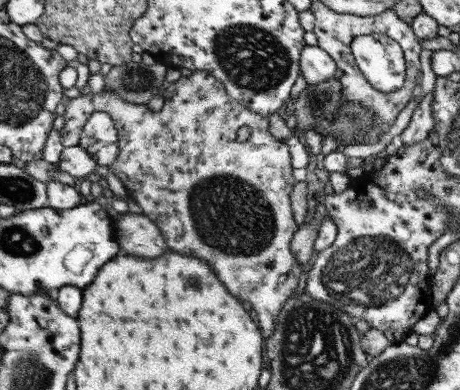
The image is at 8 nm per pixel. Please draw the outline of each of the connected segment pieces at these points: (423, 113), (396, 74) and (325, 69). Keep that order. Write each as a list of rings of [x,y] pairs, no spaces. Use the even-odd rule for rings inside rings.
[[[432,91],[423,94],[419,100],[419,104],[413,111],[409,125],[401,134],[401,143],[404,148],[408,148],[413,144],[418,144],[425,140],[434,127],[434,121],[431,113],[431,104],[433,102]]]
[[[377,33],[355,36],[350,51],[363,78],[377,91],[390,93],[403,84],[405,60],[393,39]]]
[[[305,45],[299,56],[299,74],[307,85],[323,82],[335,74],[335,63],[325,50]]]

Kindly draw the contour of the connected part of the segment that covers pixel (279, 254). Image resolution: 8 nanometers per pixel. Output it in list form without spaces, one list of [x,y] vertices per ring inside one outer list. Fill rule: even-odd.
[[[195,70],[192,71],[190,76],[179,77],[176,81],[168,84],[163,99],[163,107],[159,112],[151,112],[143,104],[131,104],[123,101],[123,99],[121,99],[119,95],[115,95],[113,91],[102,91],[100,93],[90,92],[86,95],[72,93],[69,95],[69,100],[65,105],[65,114],[63,114],[65,125],[63,129],[59,131],[62,144],[64,148],[77,145],[80,140],[80,130],[89,119],[89,116],[93,112],[105,112],[113,122],[118,139],[117,158],[113,160],[114,164],[107,166],[110,171],[109,174],[115,175],[115,177],[121,181],[121,184],[127,192],[127,196],[141,208],[141,214],[155,223],[157,229],[161,231],[165,243],[173,252],[177,252],[177,254],[181,254],[181,256],[193,256],[193,258],[199,258],[199,260],[207,262],[209,268],[213,268],[217,280],[221,280],[221,284],[227,288],[227,292],[229,292],[231,296],[235,296],[235,298],[241,300],[241,302],[249,302],[251,308],[255,310],[258,316],[257,324],[259,324],[259,326],[257,326],[257,328],[259,328],[261,338],[267,338],[271,335],[275,319],[279,314],[279,310],[281,310],[282,304],[285,304],[285,300],[294,294],[293,290],[295,290],[297,282],[299,282],[299,276],[301,276],[301,272],[304,272],[303,266],[299,265],[299,261],[295,259],[295,256],[290,250],[292,234],[299,226],[295,224],[290,208],[289,194],[293,189],[295,181],[292,178],[288,147],[283,140],[276,140],[273,136],[268,134],[267,118],[262,118],[250,112],[249,109],[242,108],[238,103],[235,103],[235,100],[231,100],[224,91],[221,82],[213,78],[213,76],[209,76],[209,72]],[[242,126],[248,127],[249,138],[247,138],[245,142],[236,142],[236,132],[238,128]]]

